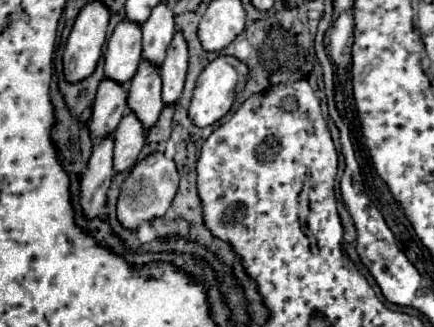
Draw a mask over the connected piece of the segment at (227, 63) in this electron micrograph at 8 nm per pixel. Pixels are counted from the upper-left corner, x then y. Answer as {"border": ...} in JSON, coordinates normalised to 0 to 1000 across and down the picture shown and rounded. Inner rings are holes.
{"border":[[[505,168],[500,180],[491,180],[468,211],[468,223],[454,242],[445,303],[440,303],[440,327],[435,327],[435,364],[454,388],[491,382],[495,370],[505,370],[537,327],[541,297],[546,297],[546,284],[555,284],[565,272],[565,254],[569,254],[569,199],[560,187],[551,187],[546,174]]]}

